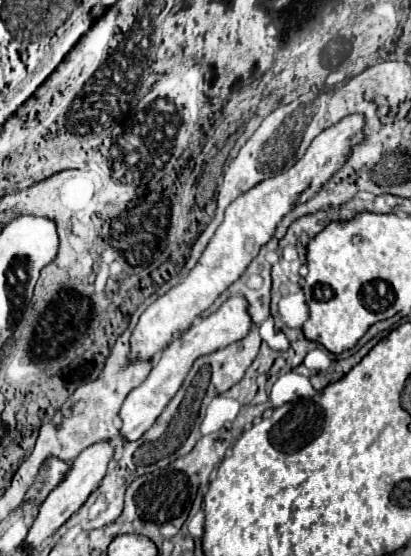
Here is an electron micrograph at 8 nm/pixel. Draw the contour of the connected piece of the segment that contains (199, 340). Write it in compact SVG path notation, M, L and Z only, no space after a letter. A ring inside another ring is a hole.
M237 295L237 297L227 299L217 309L217 313L211 313L209 317L201 319L199 323L195 321L179 339L171 341L163 349L163 353L159 355L159 359L153 365L149 377L127 395L127 399L125 399L125 403L123 403L121 411L119 411L119 417L123 421L123 425L119 429L121 437L125 441L137 441L155 423L155 419L161 415L165 405L173 399L173 395L181 387L185 375L189 373L193 361L197 357L205 355L205 353L213 353L213 351L217 351L217 349L221 349L221 347L225 347L229 343L241 341L249 333L249 329L251 329L251 319L247 315L247 301L241 295Z

